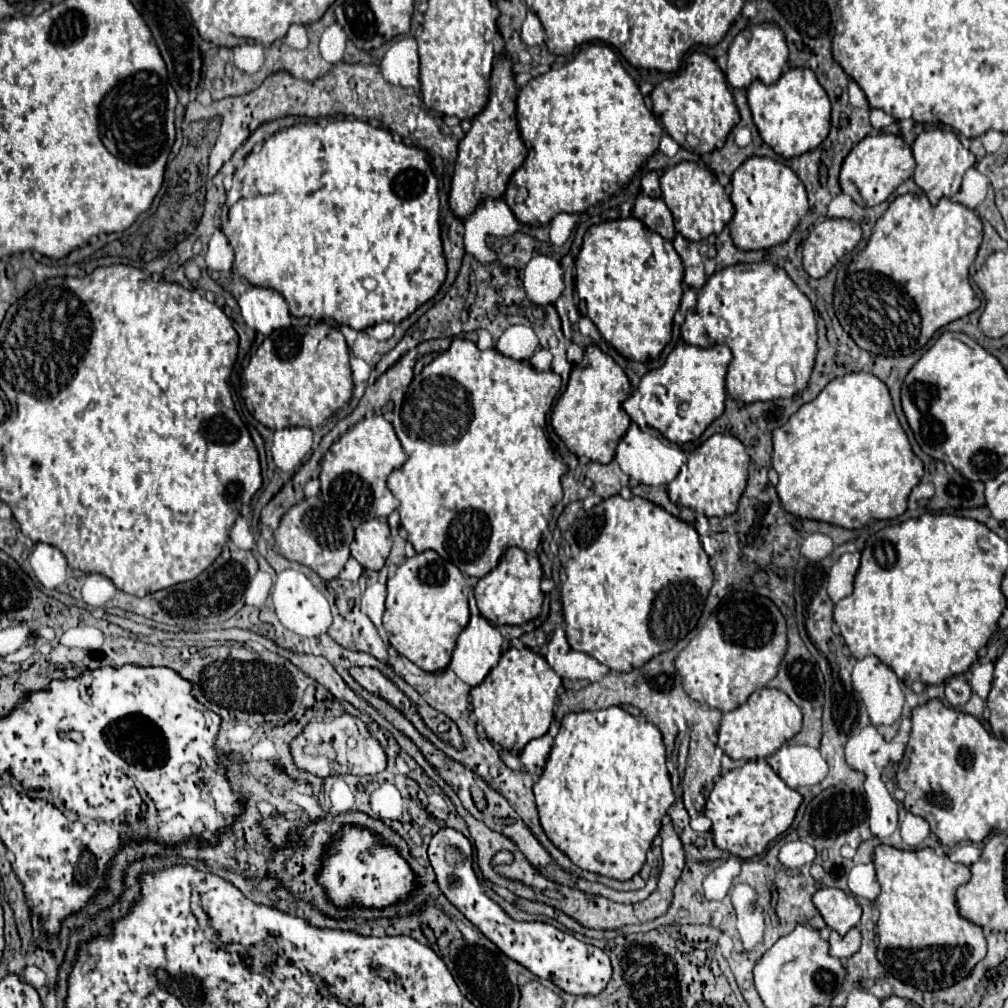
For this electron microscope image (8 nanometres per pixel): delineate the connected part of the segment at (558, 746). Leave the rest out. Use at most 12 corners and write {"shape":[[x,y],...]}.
{"shape":[[566,714],[534,796],[576,866],[630,880],[676,800],[660,730]]}

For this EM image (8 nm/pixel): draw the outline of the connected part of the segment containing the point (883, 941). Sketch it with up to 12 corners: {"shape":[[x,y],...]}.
{"shape":[[876,848],[880,964],[924,992],[968,978],[984,930],[970,868]]}

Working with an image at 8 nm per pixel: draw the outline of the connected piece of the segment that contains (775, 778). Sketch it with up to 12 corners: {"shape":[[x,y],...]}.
{"shape":[[766,760],[722,774],[704,814],[718,848],[754,858],[802,796]]}

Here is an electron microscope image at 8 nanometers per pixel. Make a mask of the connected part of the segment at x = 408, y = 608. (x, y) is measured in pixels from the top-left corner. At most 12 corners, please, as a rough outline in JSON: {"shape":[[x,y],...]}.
{"shape":[[434,550],[388,580],[384,630],[426,672],[450,664],[468,586]]}

